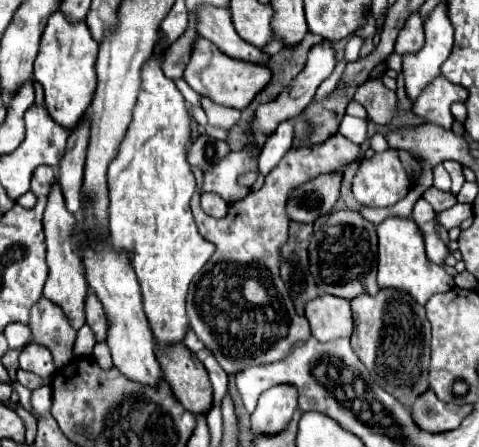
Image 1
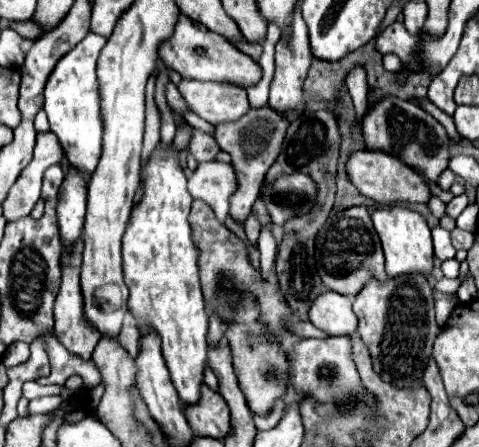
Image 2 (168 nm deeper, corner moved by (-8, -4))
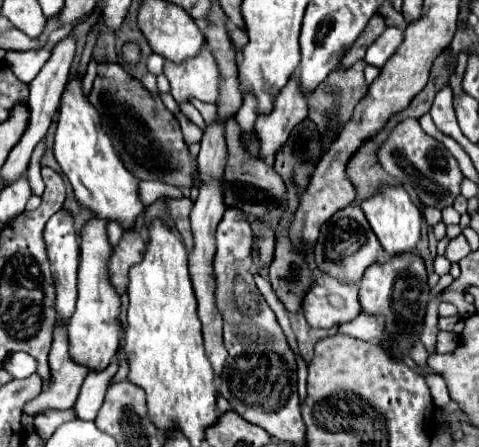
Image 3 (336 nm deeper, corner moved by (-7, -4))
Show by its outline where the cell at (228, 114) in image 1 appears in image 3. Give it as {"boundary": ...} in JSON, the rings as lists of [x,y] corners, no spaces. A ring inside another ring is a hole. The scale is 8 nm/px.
{"boundary":[[[205,48],[195,60],[183,64],[165,62],[165,72],[171,84],[171,96],[183,104],[191,98],[201,102],[217,102],[221,72],[213,54]]]}

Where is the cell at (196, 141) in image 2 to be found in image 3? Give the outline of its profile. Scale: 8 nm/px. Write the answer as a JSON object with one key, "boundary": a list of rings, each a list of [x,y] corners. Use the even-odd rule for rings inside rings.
{"boundary":[[[177,114],[177,120],[181,124],[181,130],[183,130],[183,136],[185,136],[185,142],[191,146],[191,144],[197,144],[203,140],[203,132],[201,128],[197,128],[195,124],[191,124],[191,120],[187,120],[183,114]]]}

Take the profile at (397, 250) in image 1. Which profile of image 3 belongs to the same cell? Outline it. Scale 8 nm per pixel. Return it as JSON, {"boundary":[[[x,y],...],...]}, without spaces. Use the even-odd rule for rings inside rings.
{"boundary":[[[387,186],[381,192],[377,192],[373,198],[365,200],[361,204],[373,232],[377,234],[383,250],[387,252],[389,258],[413,252],[417,242],[421,240],[421,212],[419,208],[411,202],[409,194],[403,190],[403,186]]]}

